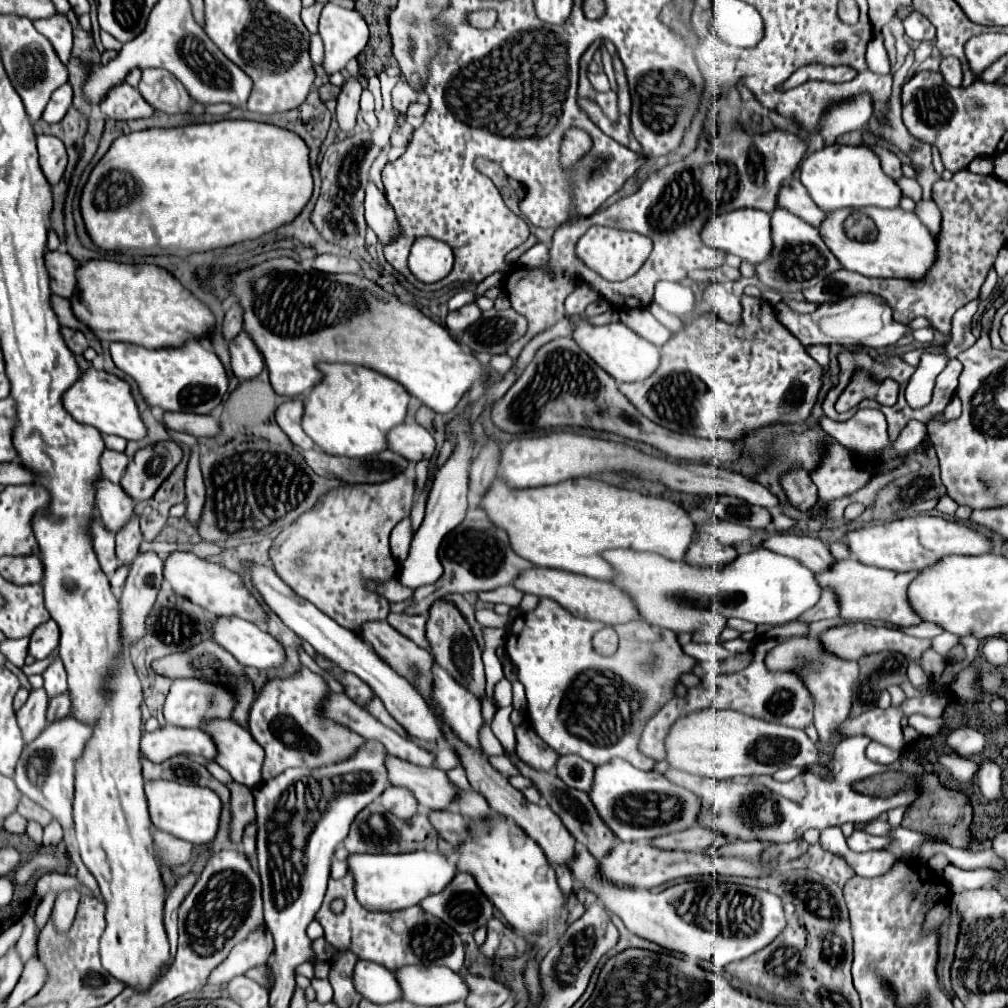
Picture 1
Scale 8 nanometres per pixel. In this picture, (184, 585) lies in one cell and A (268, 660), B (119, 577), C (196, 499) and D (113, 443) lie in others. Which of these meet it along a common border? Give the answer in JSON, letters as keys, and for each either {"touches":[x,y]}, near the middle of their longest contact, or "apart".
{"A":{"touches":[238,617]},"B":"apart","C":"apart","D":"apart"}

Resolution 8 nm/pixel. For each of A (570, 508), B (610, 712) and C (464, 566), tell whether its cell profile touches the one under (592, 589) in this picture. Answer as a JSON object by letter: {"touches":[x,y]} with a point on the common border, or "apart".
{"A":{"touches":[572,572]},"B":{"touches":[569,611]},"C":{"touches":[519,573]}}

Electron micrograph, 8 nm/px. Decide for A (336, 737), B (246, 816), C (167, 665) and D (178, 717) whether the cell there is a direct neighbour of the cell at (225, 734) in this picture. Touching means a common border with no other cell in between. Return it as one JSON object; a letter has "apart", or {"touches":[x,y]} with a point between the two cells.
{"A":{"touches":[260,747]},"B":{"touches":[241,783]},"C":{"touches":[238,723]},"D":{"touches":[217,718]}}

